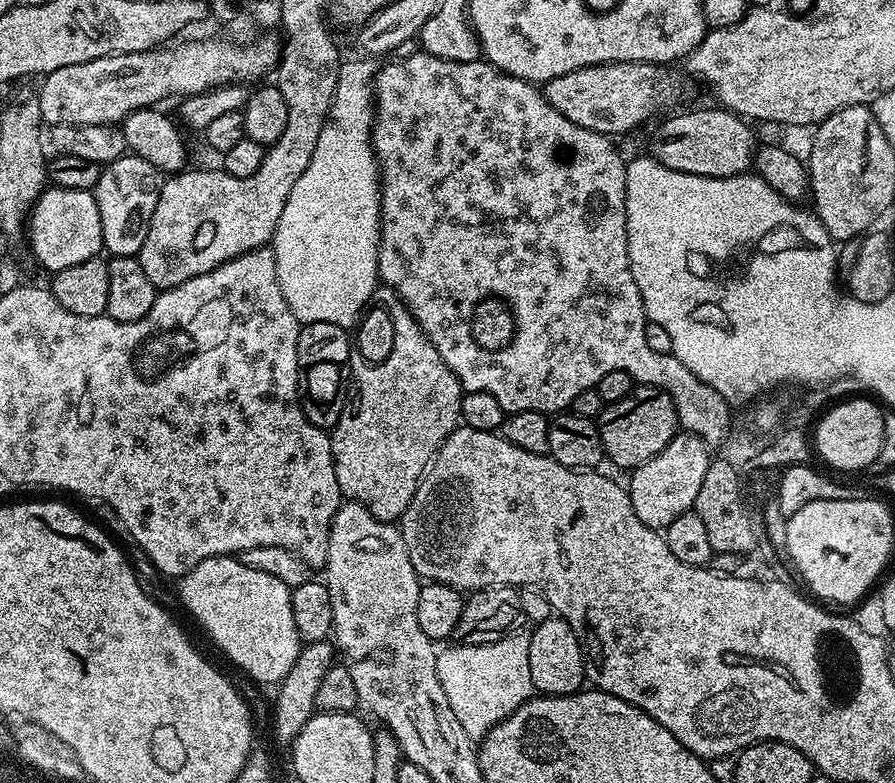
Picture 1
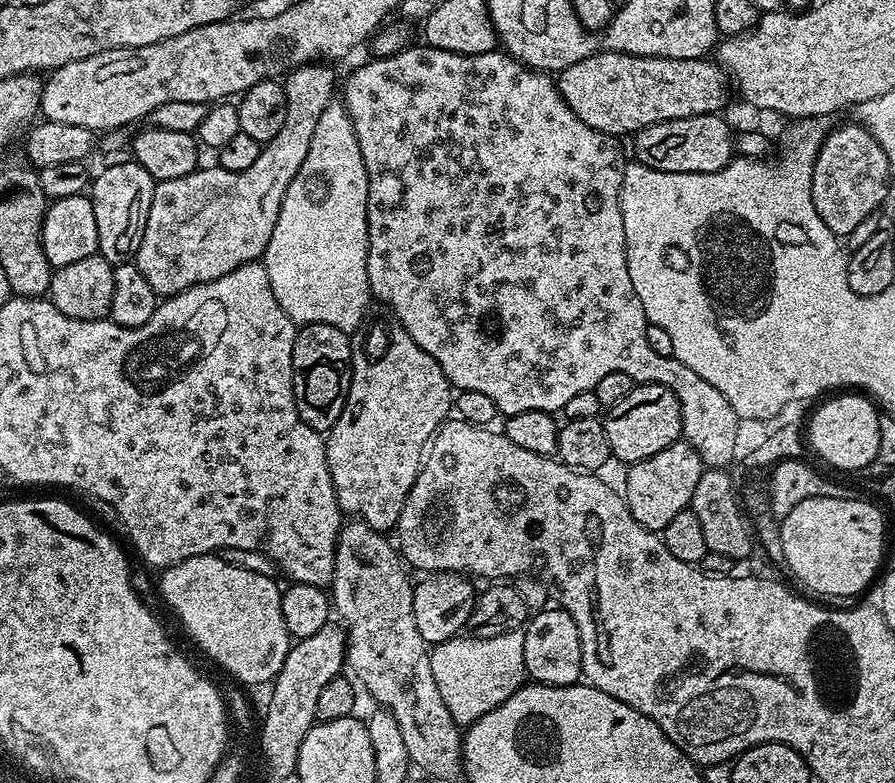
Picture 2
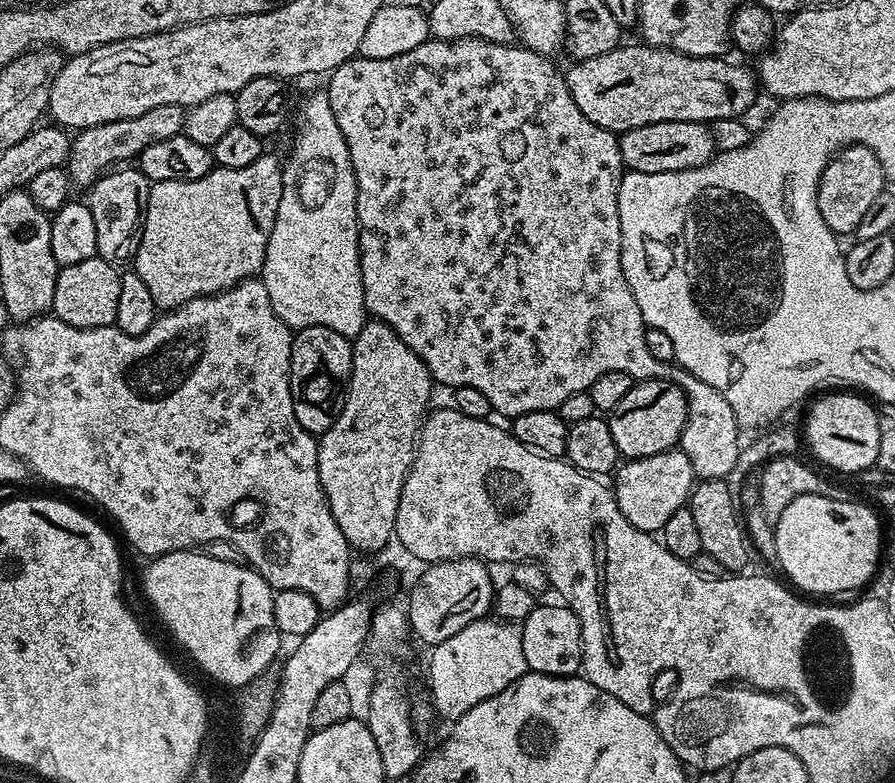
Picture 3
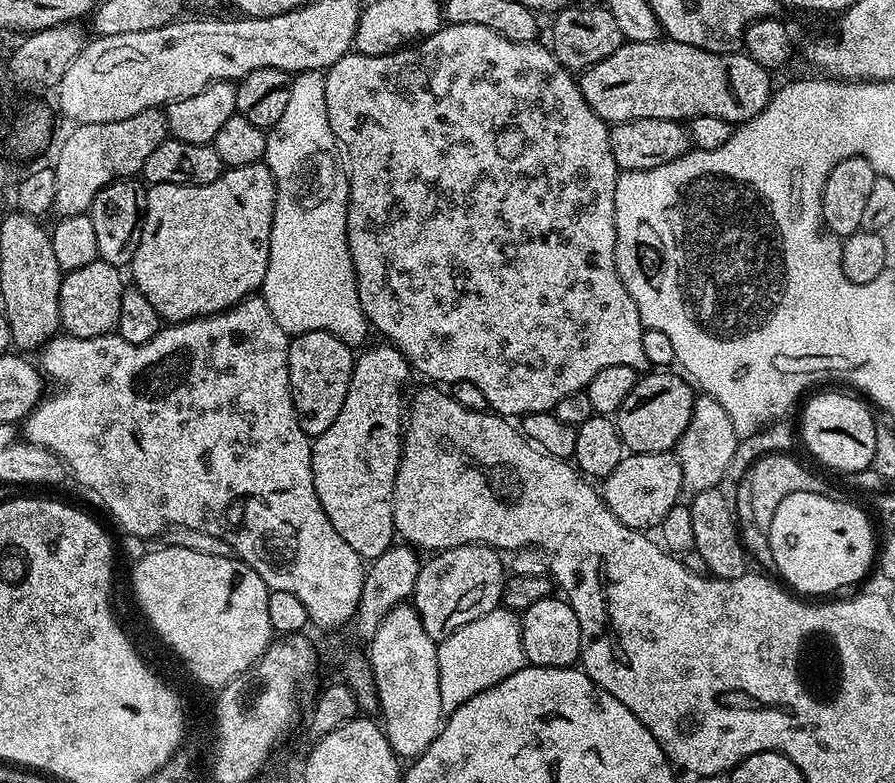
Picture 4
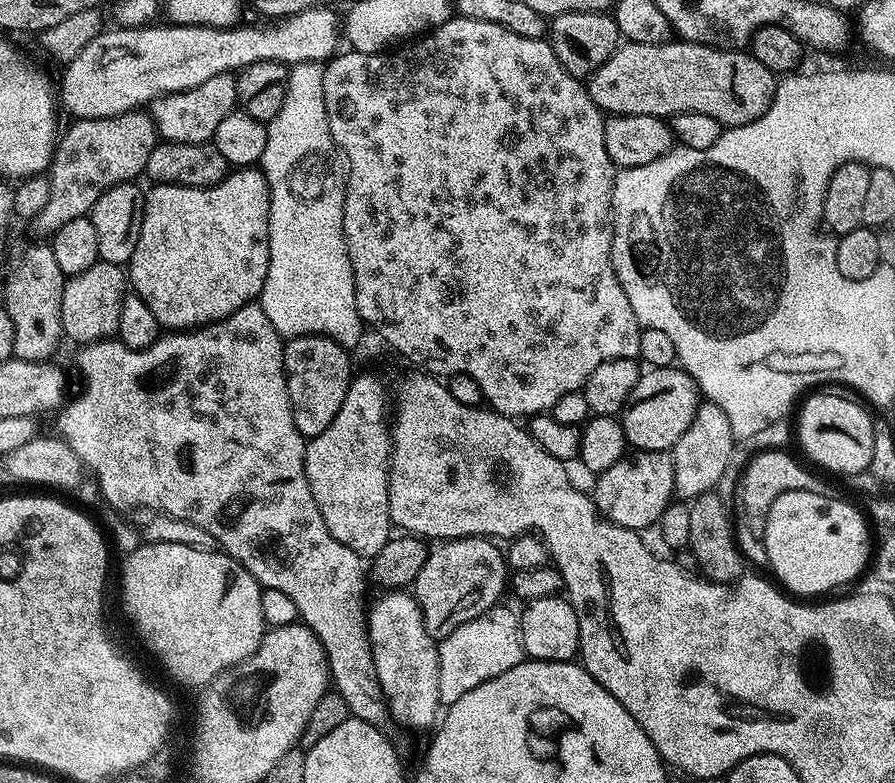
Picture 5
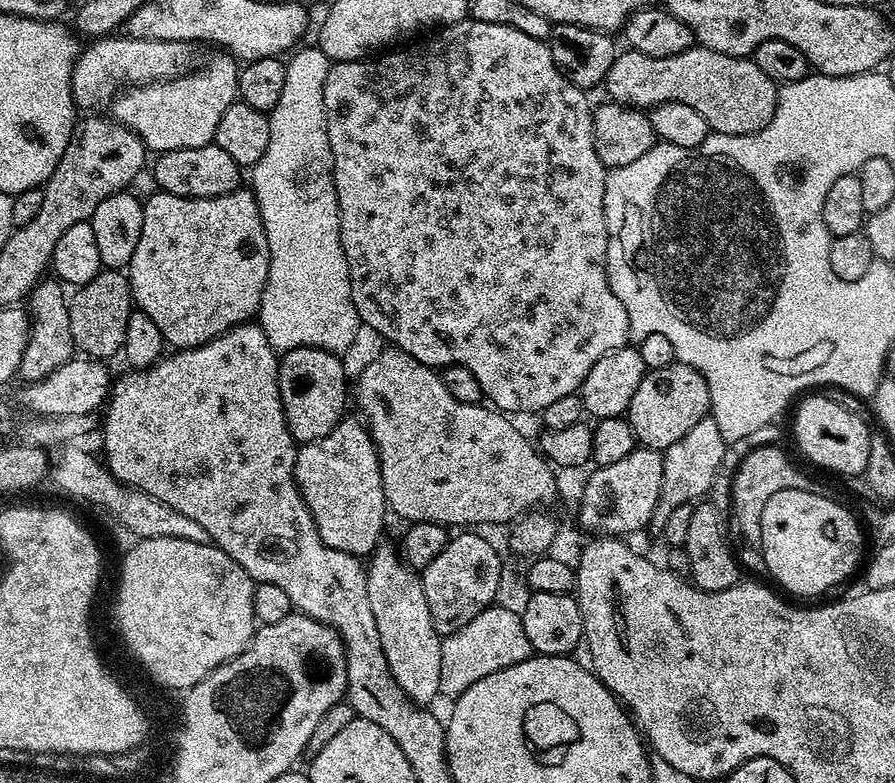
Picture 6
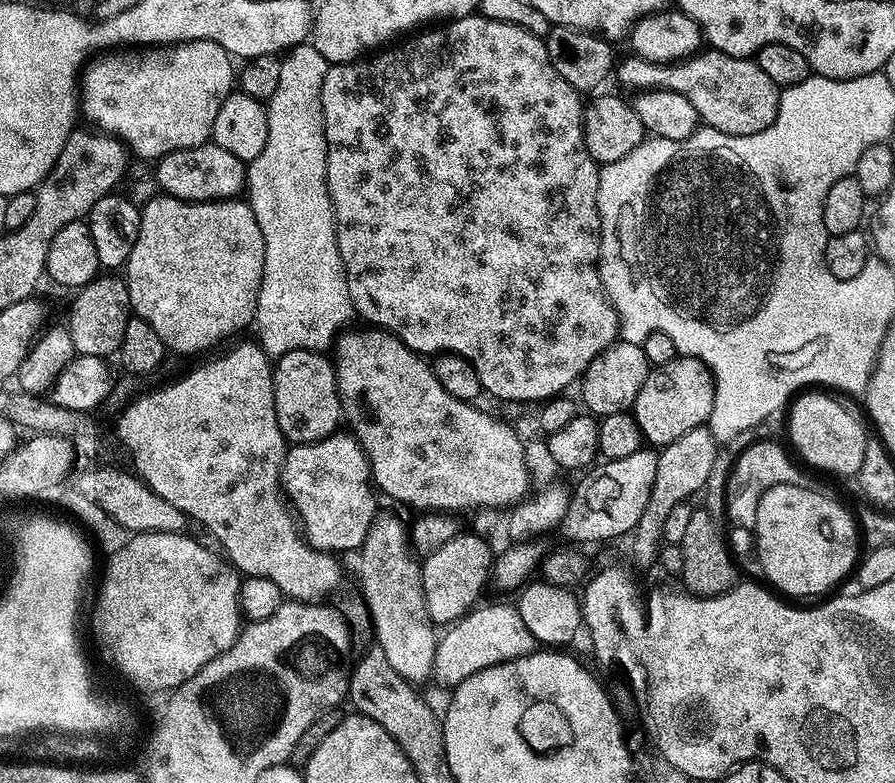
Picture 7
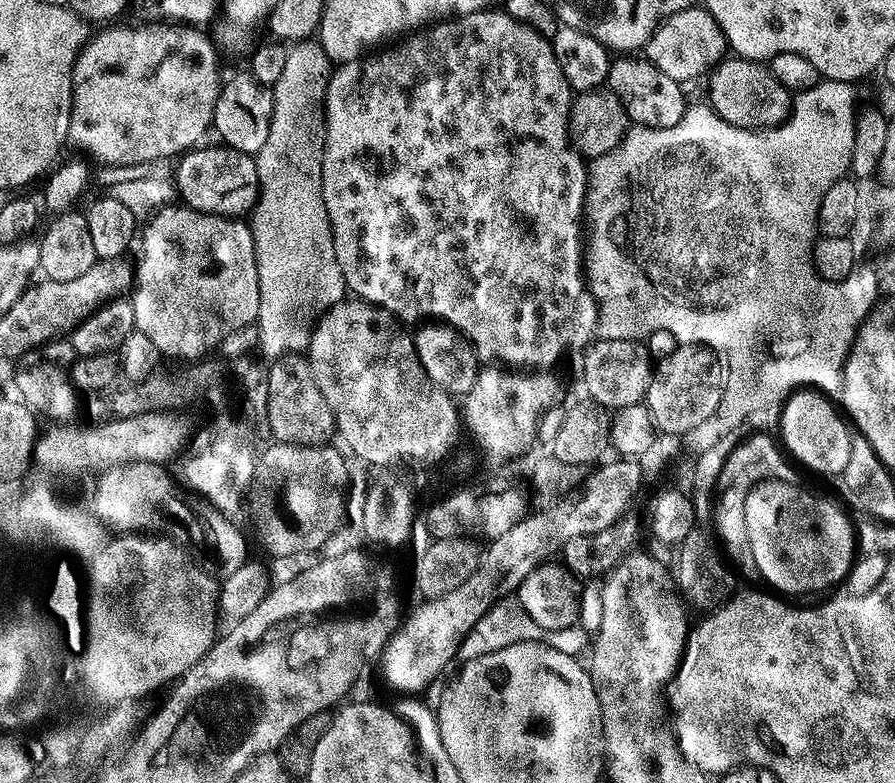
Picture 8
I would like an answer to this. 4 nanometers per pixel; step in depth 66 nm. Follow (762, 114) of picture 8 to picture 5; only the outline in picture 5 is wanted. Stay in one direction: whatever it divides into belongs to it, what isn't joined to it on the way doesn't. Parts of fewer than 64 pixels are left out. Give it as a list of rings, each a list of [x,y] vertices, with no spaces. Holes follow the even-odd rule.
[[[679,38],[662,44],[621,43],[615,54],[587,81],[590,98],[605,114],[614,116],[659,116],[671,118],[681,112],[697,112],[714,118],[724,128],[744,128],[762,118],[772,104],[778,77],[744,50],[689,44]]]

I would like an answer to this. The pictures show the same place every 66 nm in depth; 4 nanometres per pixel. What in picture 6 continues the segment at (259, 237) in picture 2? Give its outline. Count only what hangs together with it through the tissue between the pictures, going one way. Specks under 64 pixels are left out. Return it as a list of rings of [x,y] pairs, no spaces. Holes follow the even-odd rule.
[[[237,187],[235,192],[227,192],[221,196],[179,196],[169,192],[153,191],[149,200],[143,201],[144,217],[142,218],[142,238],[138,238],[138,247],[134,250],[134,258],[130,258],[126,269],[128,284],[132,287],[132,299],[139,311],[147,314],[158,326],[163,336],[163,343],[173,349],[197,348],[208,344],[216,336],[228,332],[238,324],[247,324],[260,311],[260,299],[268,281],[268,267],[270,266],[270,246],[266,238],[266,230],[262,226],[260,211],[256,205],[256,195],[247,187]]]

